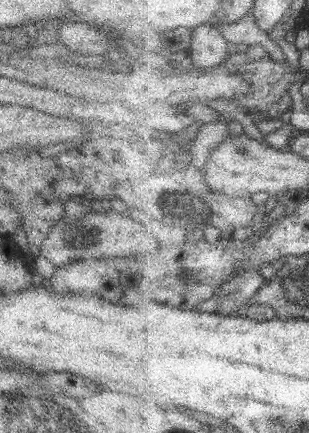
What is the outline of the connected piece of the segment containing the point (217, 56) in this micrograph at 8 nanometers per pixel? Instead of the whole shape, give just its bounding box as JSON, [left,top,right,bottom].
[189,26,230,67]

